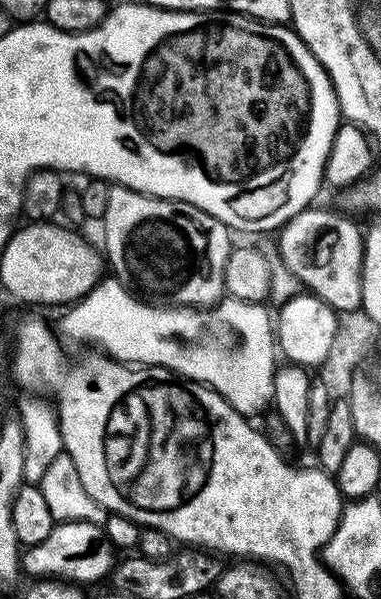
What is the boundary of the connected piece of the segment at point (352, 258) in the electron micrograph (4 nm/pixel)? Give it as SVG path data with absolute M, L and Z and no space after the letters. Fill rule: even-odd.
M311 205L289 219L277 232L277 258L304 285L309 294L322 299L334 311L350 311L362 306L363 232L346 227L347 216Z

